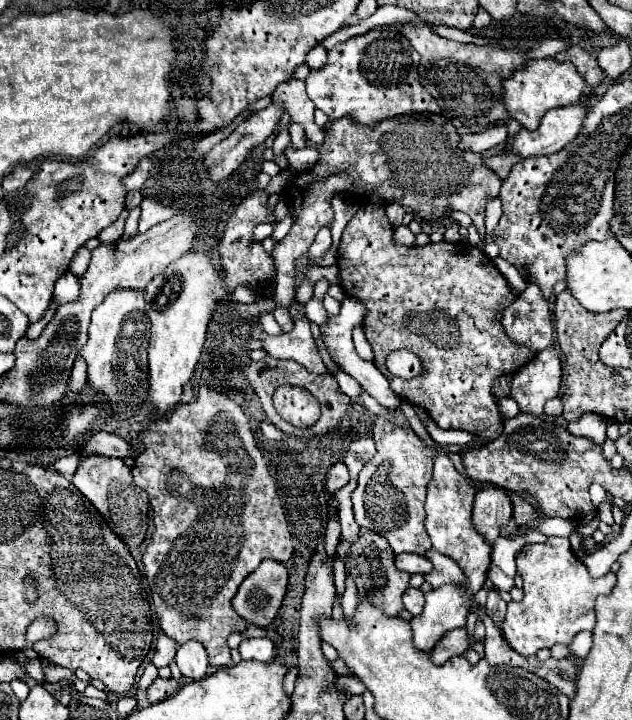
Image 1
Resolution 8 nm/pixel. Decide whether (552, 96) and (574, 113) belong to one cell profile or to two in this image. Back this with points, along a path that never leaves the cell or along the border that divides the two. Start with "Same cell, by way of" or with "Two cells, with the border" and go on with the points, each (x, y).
Two cells, with the border (523, 128), (530, 131), (537, 130), (543, 116), (549, 110), (576, 102), (582, 96), (582, 93), (589, 89)

